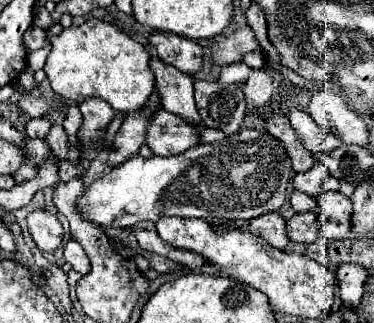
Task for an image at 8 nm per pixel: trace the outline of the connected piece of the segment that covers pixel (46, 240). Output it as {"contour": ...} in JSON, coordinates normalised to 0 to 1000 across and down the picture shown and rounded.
{"contour":[[[99,644],[88,656],[78,656],[72,669],[72,693],[78,693],[78,718],[94,743],[94,755],[110,774],[131,774],[142,780],[147,768],[158,768],[168,755],[168,700],[158,687],[158,675],[136,656],[126,656],[120,644]]]}

